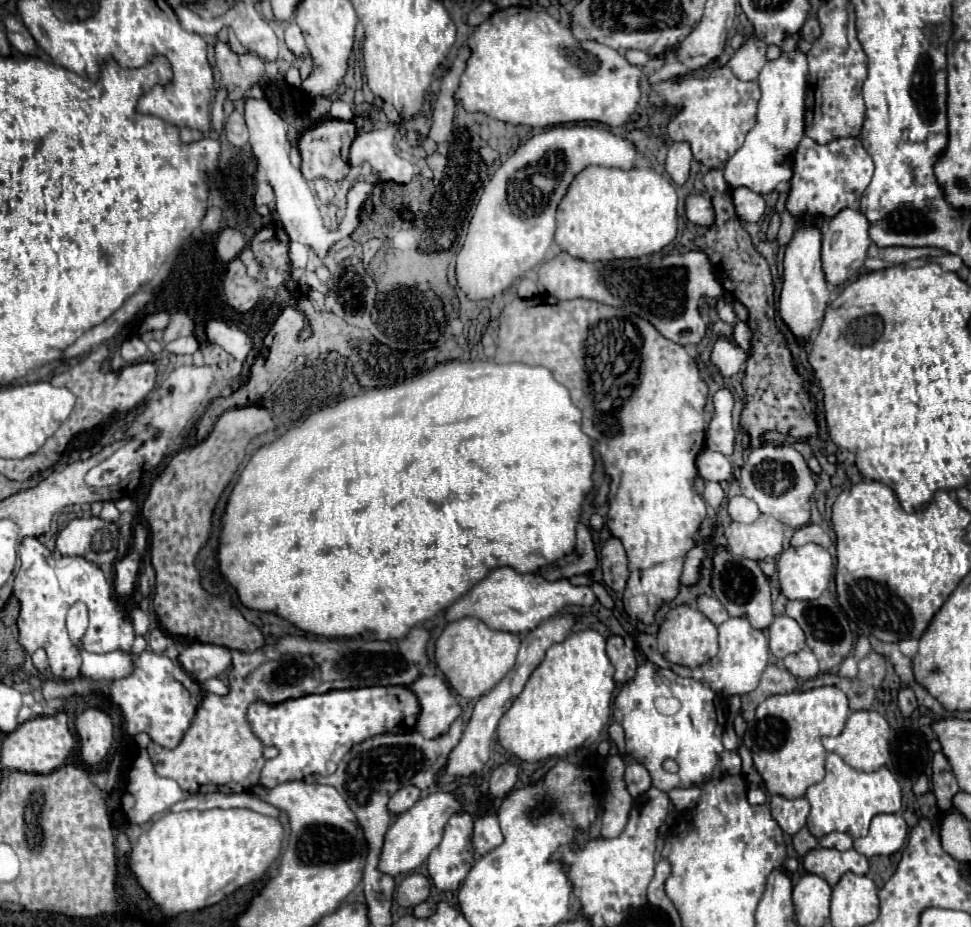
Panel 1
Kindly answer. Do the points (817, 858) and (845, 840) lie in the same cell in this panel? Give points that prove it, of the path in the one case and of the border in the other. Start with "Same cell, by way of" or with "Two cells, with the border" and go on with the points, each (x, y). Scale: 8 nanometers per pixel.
Two cells, with the border (819, 846), (825, 848), (834, 848), (838, 851), (848, 851), (848, 849), (853, 848)

